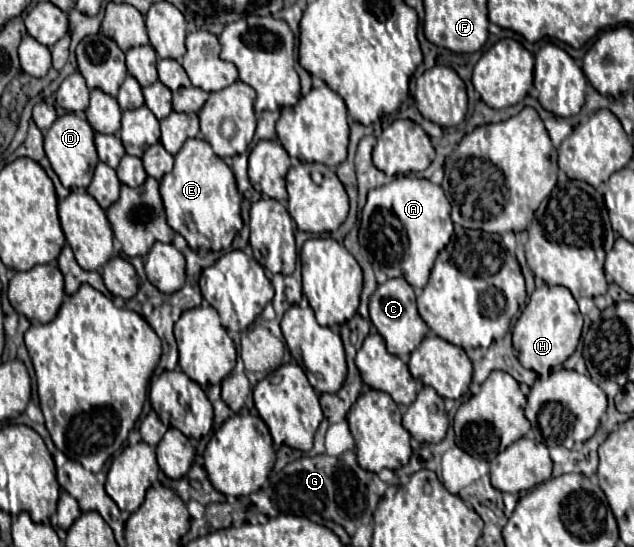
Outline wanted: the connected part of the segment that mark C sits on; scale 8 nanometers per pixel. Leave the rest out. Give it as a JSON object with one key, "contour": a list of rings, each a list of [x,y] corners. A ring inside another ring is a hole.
{"contour":[[[389,278],[385,284],[377,286],[369,300],[369,316],[373,326],[385,338],[389,352],[393,352],[399,358],[407,358],[419,346],[419,342],[425,338],[429,330],[417,312],[413,288],[407,284],[407,280],[401,278]]]}

